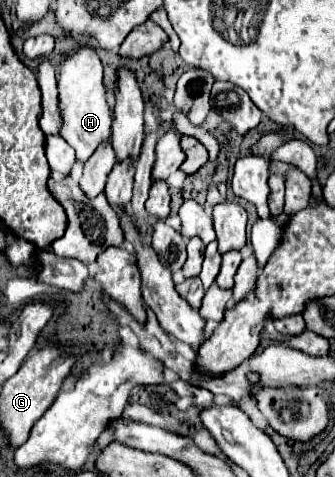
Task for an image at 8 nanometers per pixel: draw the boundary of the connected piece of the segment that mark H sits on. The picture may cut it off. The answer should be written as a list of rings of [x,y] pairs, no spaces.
[[[81,44],[73,54],[69,54],[59,64],[57,88],[59,88],[59,112],[63,120],[59,136],[75,148],[77,160],[85,162],[93,154],[93,150],[97,150],[97,146],[105,142],[105,138],[109,138],[111,134],[111,108],[105,98],[103,66],[95,48]]]

